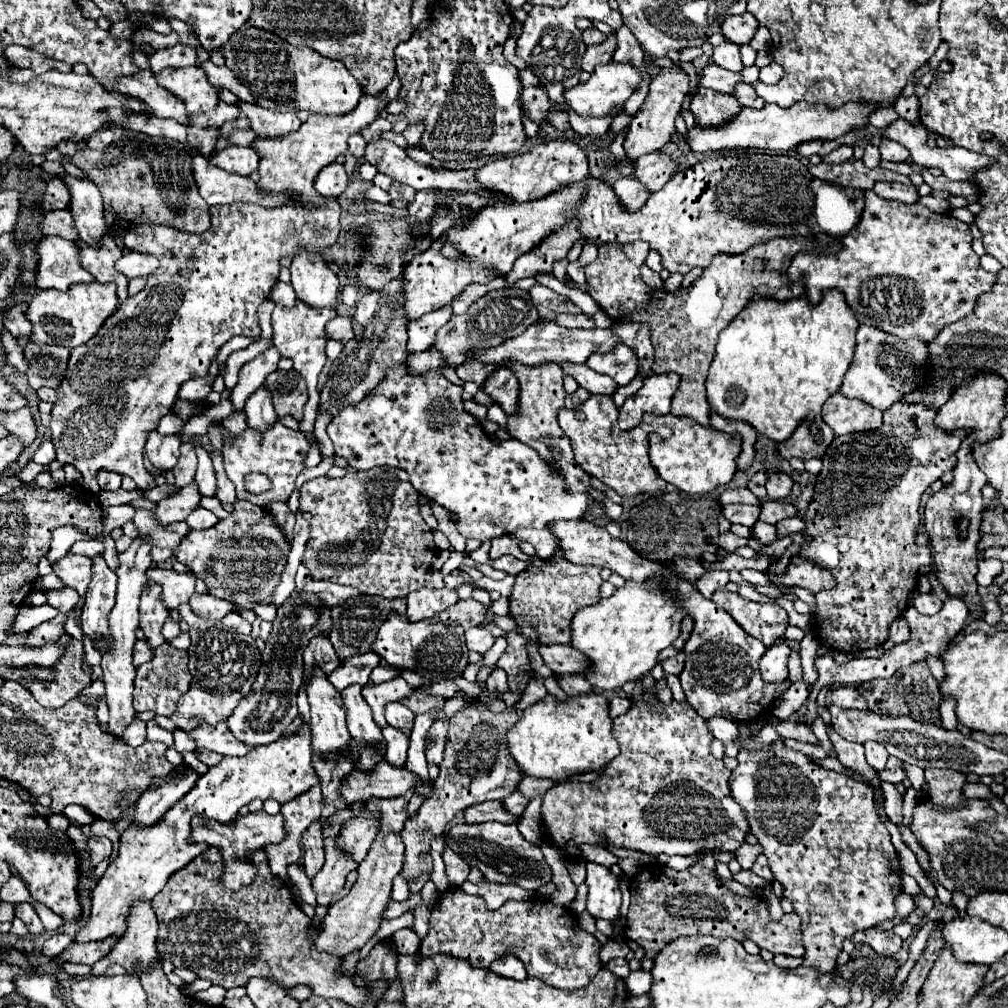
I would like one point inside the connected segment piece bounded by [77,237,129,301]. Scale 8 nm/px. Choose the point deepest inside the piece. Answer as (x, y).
(99, 261)

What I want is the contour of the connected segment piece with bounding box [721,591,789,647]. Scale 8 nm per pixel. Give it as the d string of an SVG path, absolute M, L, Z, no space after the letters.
M721 593L723 609L743 627L749 635L759 639L763 645L773 645L789 625L787 611L775 603L753 603L741 599L737 593Z

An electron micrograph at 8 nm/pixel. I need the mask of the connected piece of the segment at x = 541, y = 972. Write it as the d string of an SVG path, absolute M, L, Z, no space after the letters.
M449 887L435 903L429 933L419 951L421 955L449 953L465 957L473 967L489 967L499 957L515 955L531 969L527 971L529 977L543 979L559 989L585 987L603 967L599 959L601 943L579 927L577 917L567 907L557 907L551 899L527 899L507 901L503 907L491 911L481 897L467 895L459 887Z

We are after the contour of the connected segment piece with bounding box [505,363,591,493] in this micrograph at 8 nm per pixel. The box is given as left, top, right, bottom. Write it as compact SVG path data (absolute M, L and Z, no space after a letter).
M505 363L511 367L515 377L519 379L519 403L517 413L507 417L507 431L513 439L533 447L541 459L549 461L551 467L555 467L563 481L565 489L571 493L589 493L591 477L577 465L571 441L557 425L557 413L565 407L565 389L563 389L563 371L557 363L545 363L545 365L521 365L521 363Z

